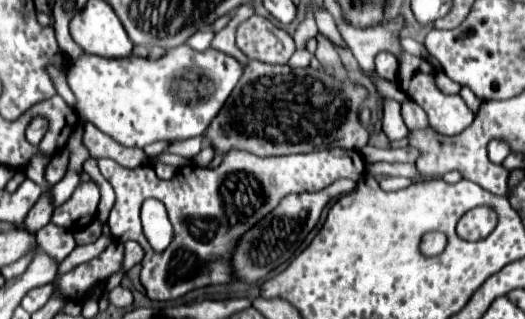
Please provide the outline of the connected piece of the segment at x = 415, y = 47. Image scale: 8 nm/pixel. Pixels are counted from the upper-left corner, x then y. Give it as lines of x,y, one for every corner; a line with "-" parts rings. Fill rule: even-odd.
404,37
404,39
402,39
402,47
404,47
404,51
408,51
408,53
412,53
412,55
420,55
420,57
428,59
428,51
426,51
426,47
424,47
422,43
410,39
410,37

